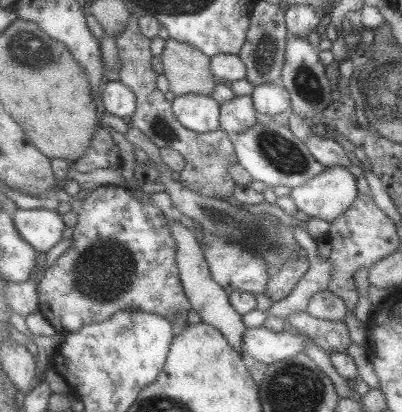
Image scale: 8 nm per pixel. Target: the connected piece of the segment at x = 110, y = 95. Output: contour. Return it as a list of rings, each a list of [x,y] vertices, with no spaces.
[[[108,81],[103,88],[102,101],[106,112],[126,121],[132,119],[137,107],[134,92],[120,81]]]

